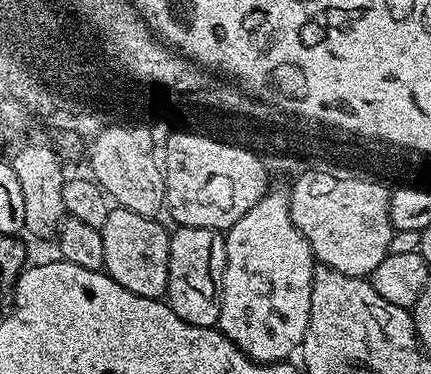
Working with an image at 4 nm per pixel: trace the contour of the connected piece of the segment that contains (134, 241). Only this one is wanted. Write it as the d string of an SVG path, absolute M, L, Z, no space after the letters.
M111 208L108 220L101 228L104 240L105 273L109 274L116 284L136 292L136 296L161 299L168 284L168 248L170 247L169 229L158 223L153 217L137 215L136 212L121 208Z

